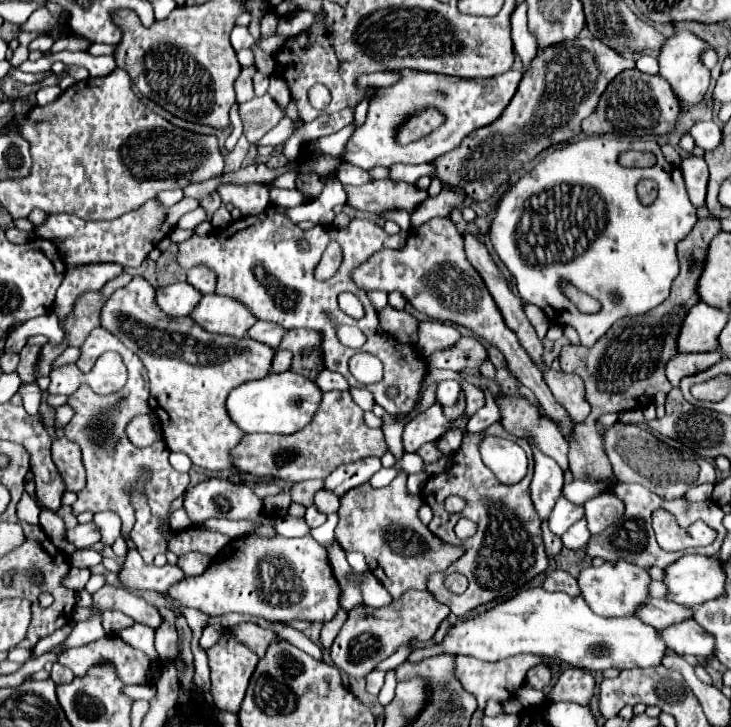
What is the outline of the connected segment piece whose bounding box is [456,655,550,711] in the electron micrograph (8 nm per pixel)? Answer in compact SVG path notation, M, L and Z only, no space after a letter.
M458 655L456 657L456 679L460 679L460 685L464 687L464 691L468 691L476 697L478 709L484 711L484 707L490 699L494 699L498 703L504 703L504 701L516 697L516 691L526 683L526 673L532 667L538 667L538 665L548 667L550 661L540 657L540 655L538 657L536 655L518 655L518 657L508 657L508 659L496 661L496 663L486 663L486 661L474 659L474 657Z

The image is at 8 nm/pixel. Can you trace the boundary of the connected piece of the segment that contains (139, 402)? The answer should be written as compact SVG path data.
M96 327L84 345L80 347L80 357L76 361L76 367L80 371L90 371L92 361L106 353L106 351L116 351L122 355L124 365L128 367L128 381L126 387L120 389L118 393L110 395L98 395L94 393L88 385L80 385L72 395L68 395L68 403L74 409L72 421L64 427L64 437L72 439L82 451L82 463L86 469L86 487L78 491L78 501L72 505L74 515L90 509L94 513L110 509L120 515L122 519L122 535L130 537L130 531L134 527L134 509L130 505L130 490L140 480L146 478L144 494L152 507L152 515L160 519L160 523L166 523L170 505L174 499L182 497L184 491L190 485L190 475L188 473L178 473L176 469L170 467L168 463L168 447L164 445L152 445L146 449L134 447L126 435L126 425L142 413L150 413L148 407L148 377L146 369L142 367L142 361L128 349L124 343L120 343L112 333L108 333L102 327Z

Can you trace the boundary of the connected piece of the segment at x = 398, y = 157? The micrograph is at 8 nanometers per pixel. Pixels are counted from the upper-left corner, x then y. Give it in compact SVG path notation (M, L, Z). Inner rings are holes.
M510 69L510 71L502 73L502 75L496 75L492 79L480 79L480 81L460 79L460 77L446 77L446 75L436 75L436 73L418 73L418 71L402 71L402 75L404 75L404 79L400 83L396 83L392 87L380 87L378 89L378 93L376 93L378 97L368 107L366 123L352 133L352 139L348 139L348 147L344 149L344 161L346 163L362 167L362 169L370 169L370 167L376 167L376 165L390 167L392 163L428 163L428 161L434 161L436 157L456 149L460 145L460 141L466 135L470 135L472 131L494 123L504 113L504 107L508 107L508 103L512 101L512 95L518 91L518 83L522 79L522 73L514 71L514 69ZM430 105L438 107L444 113L446 123L438 131L432 131L428 137L424 137L424 139L420 139L416 143L398 145L396 143L396 127L404 119L408 119L416 109L430 107Z

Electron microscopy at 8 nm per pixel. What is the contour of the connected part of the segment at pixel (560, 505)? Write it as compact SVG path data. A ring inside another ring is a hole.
M560 497L554 511L552 511L552 515L550 515L550 519L548 519L548 527L552 529L554 535L562 537L570 529L570 525L576 523L582 515L584 515L584 507L572 505L564 497Z

